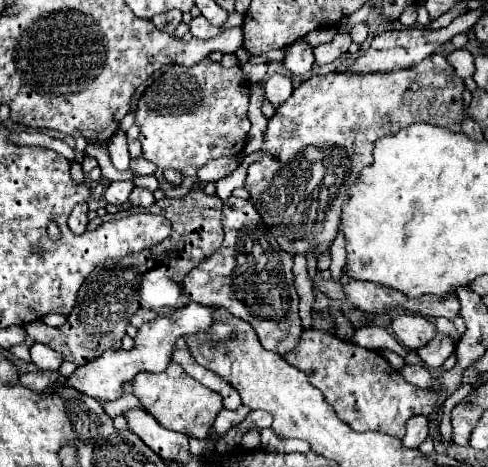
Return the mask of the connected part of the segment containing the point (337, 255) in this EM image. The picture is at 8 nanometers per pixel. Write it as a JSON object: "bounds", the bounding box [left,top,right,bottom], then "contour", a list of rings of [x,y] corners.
{"bounds":[329,231,347,281],"contour":[[[341,231],[337,233],[335,241],[331,243],[331,259],[333,259],[333,263],[331,263],[331,267],[329,267],[329,271],[331,271],[331,277],[333,277],[335,281],[339,281],[339,277],[341,277],[341,271],[343,271],[343,265],[345,265],[345,261],[347,261],[345,239],[343,239]]]}

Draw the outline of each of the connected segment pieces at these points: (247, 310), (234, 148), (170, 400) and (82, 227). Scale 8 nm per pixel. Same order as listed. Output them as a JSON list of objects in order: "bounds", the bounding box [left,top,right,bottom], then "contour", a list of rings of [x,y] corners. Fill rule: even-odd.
[{"bounds":[183,195,303,355],"contour":[[[231,195],[223,203],[223,229],[225,239],[221,247],[185,275],[183,293],[201,305],[223,307],[231,315],[249,321],[265,349],[285,355],[295,347],[303,331],[293,257],[279,247],[249,199]]]},{"bounds":[133,57,251,197],"contour":[[[209,57],[195,63],[193,67],[167,65],[165,71],[145,89],[137,109],[133,109],[135,125],[141,127],[139,141],[143,145],[143,157],[157,165],[155,177],[163,185],[161,189],[165,191],[167,197],[185,195],[197,181],[199,167],[203,167],[209,159],[217,159],[223,155],[239,155],[243,151],[251,127],[247,119],[247,107],[249,107],[249,87],[241,67],[225,69],[219,63],[213,63]],[[165,169],[179,169],[183,173],[183,183],[179,187],[169,185],[167,179],[163,177]]]},{"bounds":[133,361,223,439],"contour":[[[171,361],[169,367],[159,375],[147,373],[147,371],[135,375],[133,393],[135,393],[135,397],[139,397],[143,407],[159,421],[159,425],[163,425],[167,429],[175,429],[175,431],[185,433],[185,435],[193,435],[197,439],[207,437],[217,413],[223,409],[221,395],[207,389],[199,381],[195,381],[175,361]]]},{"bounds":[69,203,87,233],"contour":[[[79,203],[73,207],[71,215],[69,215],[69,229],[73,233],[85,233],[87,231],[87,203]]]}]

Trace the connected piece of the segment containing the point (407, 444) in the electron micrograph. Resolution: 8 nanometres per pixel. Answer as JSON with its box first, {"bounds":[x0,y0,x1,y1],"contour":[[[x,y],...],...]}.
{"bounds":[401,417,427,449],"contour":[[[411,417],[407,421],[407,433],[405,437],[401,439],[401,445],[403,449],[417,449],[425,439],[427,439],[427,417]]]}

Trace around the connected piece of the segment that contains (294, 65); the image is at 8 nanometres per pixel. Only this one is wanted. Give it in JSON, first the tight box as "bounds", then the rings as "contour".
{"bounds":[283,41,313,75],"contour":[[[295,41],[283,59],[283,65],[293,73],[293,75],[305,75],[311,71],[313,65],[313,51],[305,41]]]}

